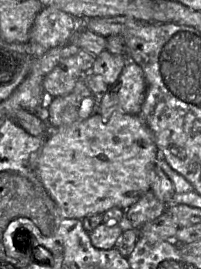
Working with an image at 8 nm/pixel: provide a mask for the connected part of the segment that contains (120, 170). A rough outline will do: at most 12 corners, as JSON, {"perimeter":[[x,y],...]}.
{"perimeter":[[140,114],[51,129],[33,168],[65,218],[150,190]]}

